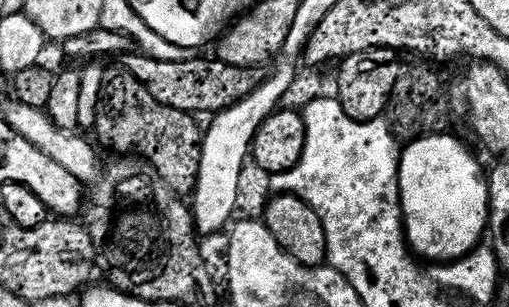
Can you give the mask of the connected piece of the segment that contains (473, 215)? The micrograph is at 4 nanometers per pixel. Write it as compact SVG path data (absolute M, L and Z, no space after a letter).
M449 131L430 133L428 137L410 140L402 148L399 191L407 244L418 258L426 257L433 261L429 263L458 261L482 244L489 224L489 182L483 176L483 169L481 173L476 155L459 138L452 137Z

